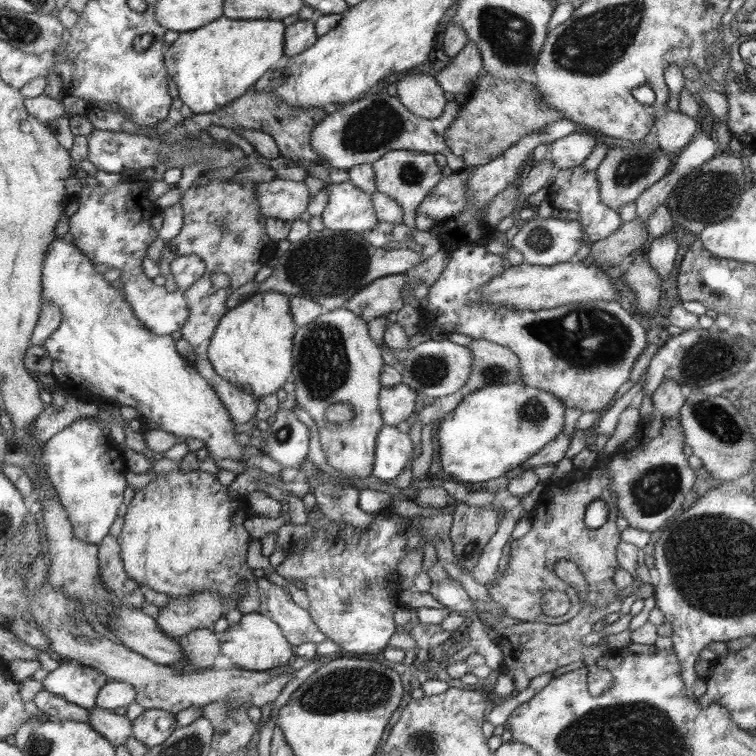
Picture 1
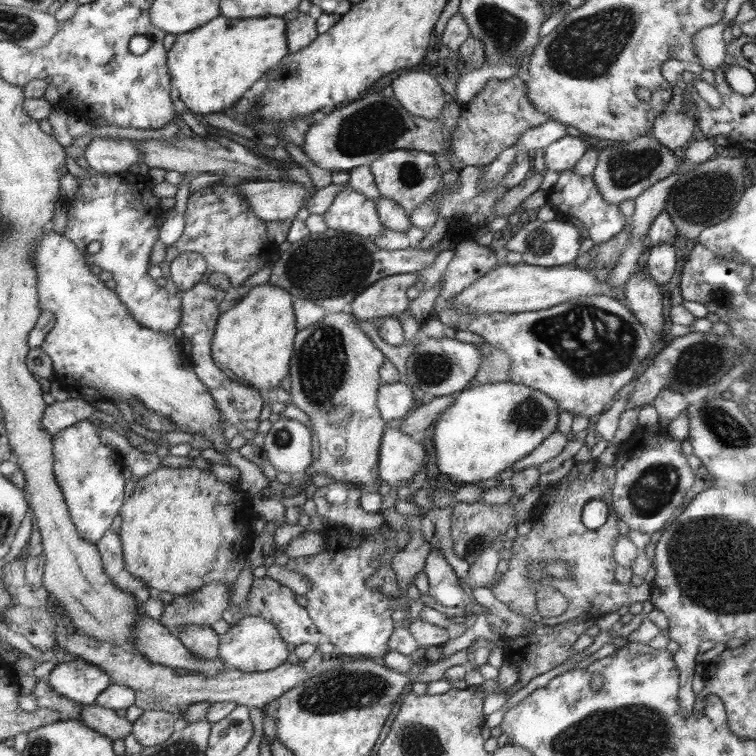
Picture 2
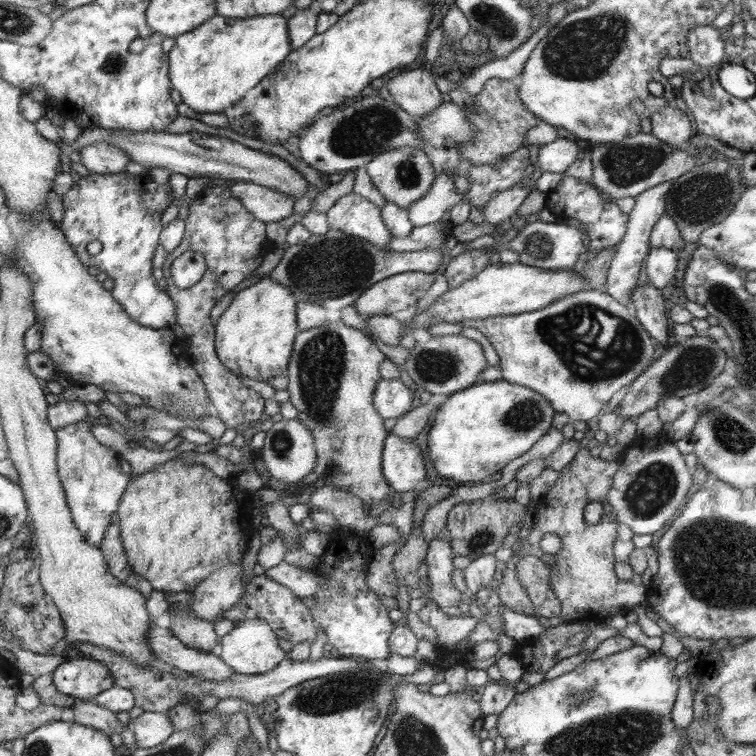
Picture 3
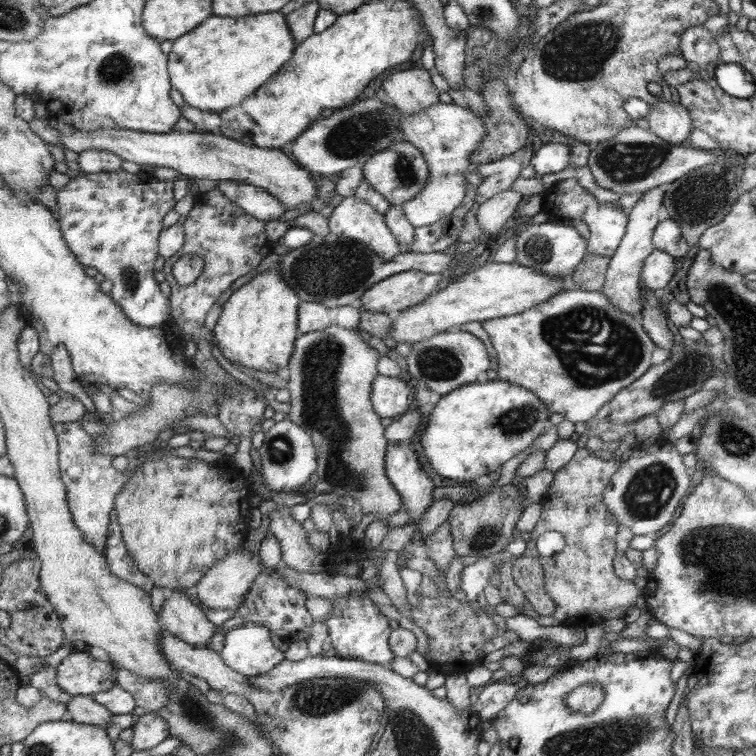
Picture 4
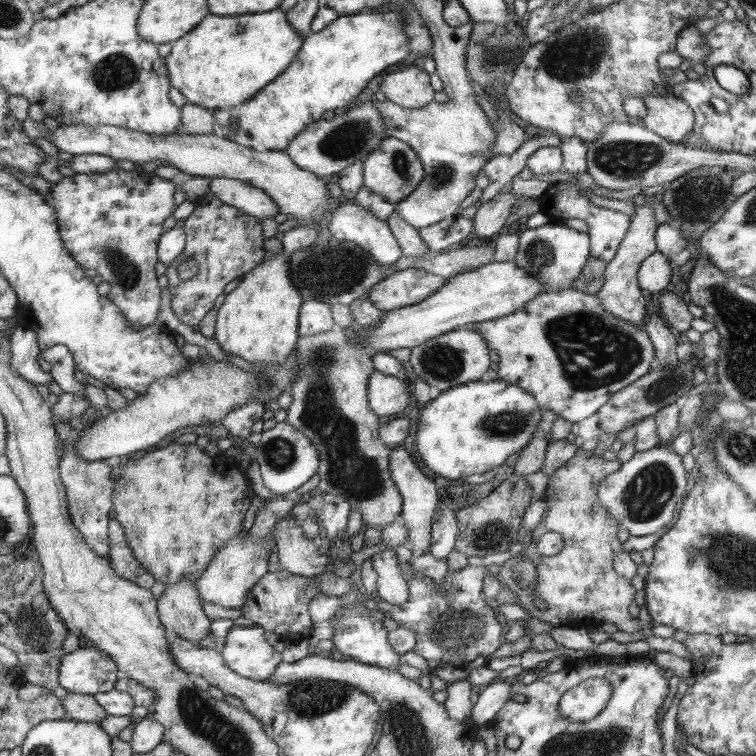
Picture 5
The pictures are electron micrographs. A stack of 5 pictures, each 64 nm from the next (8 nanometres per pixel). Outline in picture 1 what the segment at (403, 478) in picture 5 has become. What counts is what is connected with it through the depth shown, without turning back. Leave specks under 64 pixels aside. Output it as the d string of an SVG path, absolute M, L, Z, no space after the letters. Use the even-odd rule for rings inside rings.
M385 424L376 441L373 475L383 482L395 480L402 474L410 458L414 460L414 442L410 435Z

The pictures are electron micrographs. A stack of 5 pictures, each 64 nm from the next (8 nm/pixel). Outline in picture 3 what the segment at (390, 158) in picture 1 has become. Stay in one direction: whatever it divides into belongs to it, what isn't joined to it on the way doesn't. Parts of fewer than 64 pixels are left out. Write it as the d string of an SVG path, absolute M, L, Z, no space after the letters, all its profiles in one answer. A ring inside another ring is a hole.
M413 146L383 152L364 167L384 199L404 209L426 197L439 176L427 152Z

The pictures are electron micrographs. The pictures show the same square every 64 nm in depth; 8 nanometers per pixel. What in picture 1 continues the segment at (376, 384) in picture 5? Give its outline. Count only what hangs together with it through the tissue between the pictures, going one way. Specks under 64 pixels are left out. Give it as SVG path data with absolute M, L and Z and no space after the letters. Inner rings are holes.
M403 382L391 387L383 387L379 394L379 406L382 410L383 421L395 426L406 420L416 406L416 392Z

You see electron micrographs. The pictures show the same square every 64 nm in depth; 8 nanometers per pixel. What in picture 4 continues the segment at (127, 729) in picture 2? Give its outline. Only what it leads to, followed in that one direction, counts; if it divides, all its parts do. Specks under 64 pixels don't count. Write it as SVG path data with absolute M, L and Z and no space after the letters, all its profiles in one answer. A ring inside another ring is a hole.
M71 696L71 701L66 706L71 712L72 721L99 726L103 729L108 728L114 715L96 702L94 696Z

